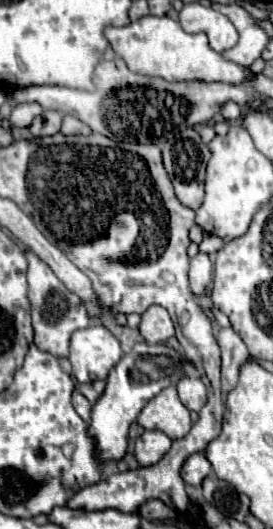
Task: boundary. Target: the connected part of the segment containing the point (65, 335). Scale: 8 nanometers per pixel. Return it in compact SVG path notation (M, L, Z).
M25 250L25 258L29 262L27 280L29 280L29 300L31 300L31 314L33 314L35 344L45 352L57 358L63 358L69 354L71 334L79 328L87 328L91 324L91 318L87 316L87 310L83 302L79 300L79 296L67 290L45 262L41 262L31 250Z

